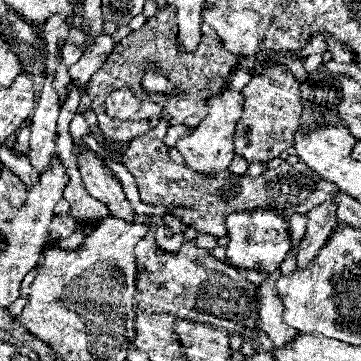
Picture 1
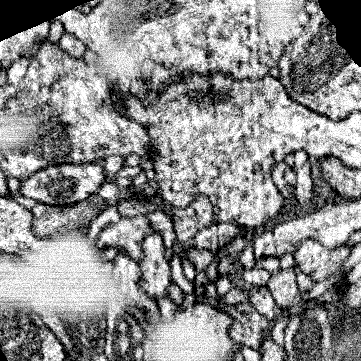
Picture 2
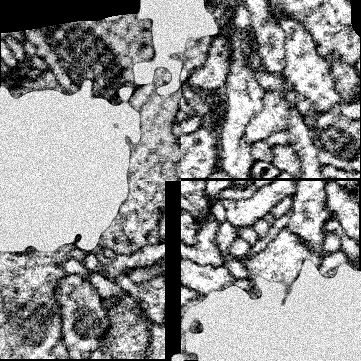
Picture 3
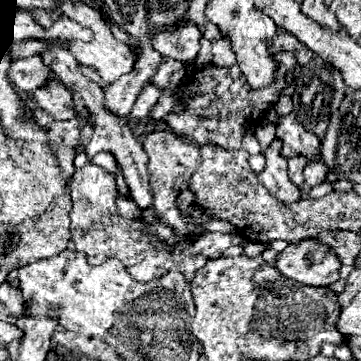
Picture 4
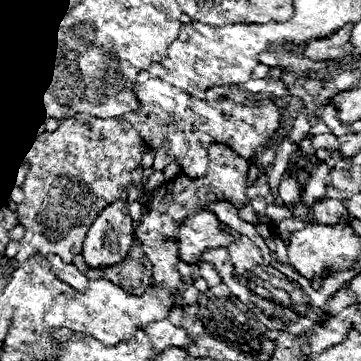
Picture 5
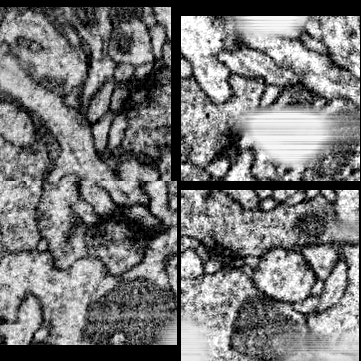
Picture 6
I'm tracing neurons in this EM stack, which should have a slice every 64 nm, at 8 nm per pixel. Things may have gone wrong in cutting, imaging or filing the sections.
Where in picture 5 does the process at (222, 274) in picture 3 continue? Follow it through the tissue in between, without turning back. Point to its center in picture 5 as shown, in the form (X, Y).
(245, 256)

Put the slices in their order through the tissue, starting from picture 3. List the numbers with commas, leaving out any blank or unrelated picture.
3, 2, 5, 4, 6, 1

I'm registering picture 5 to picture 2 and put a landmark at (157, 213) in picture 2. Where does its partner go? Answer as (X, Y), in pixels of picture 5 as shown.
(201, 201)

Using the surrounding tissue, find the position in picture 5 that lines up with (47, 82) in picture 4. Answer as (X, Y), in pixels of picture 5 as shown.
(357, 38)

